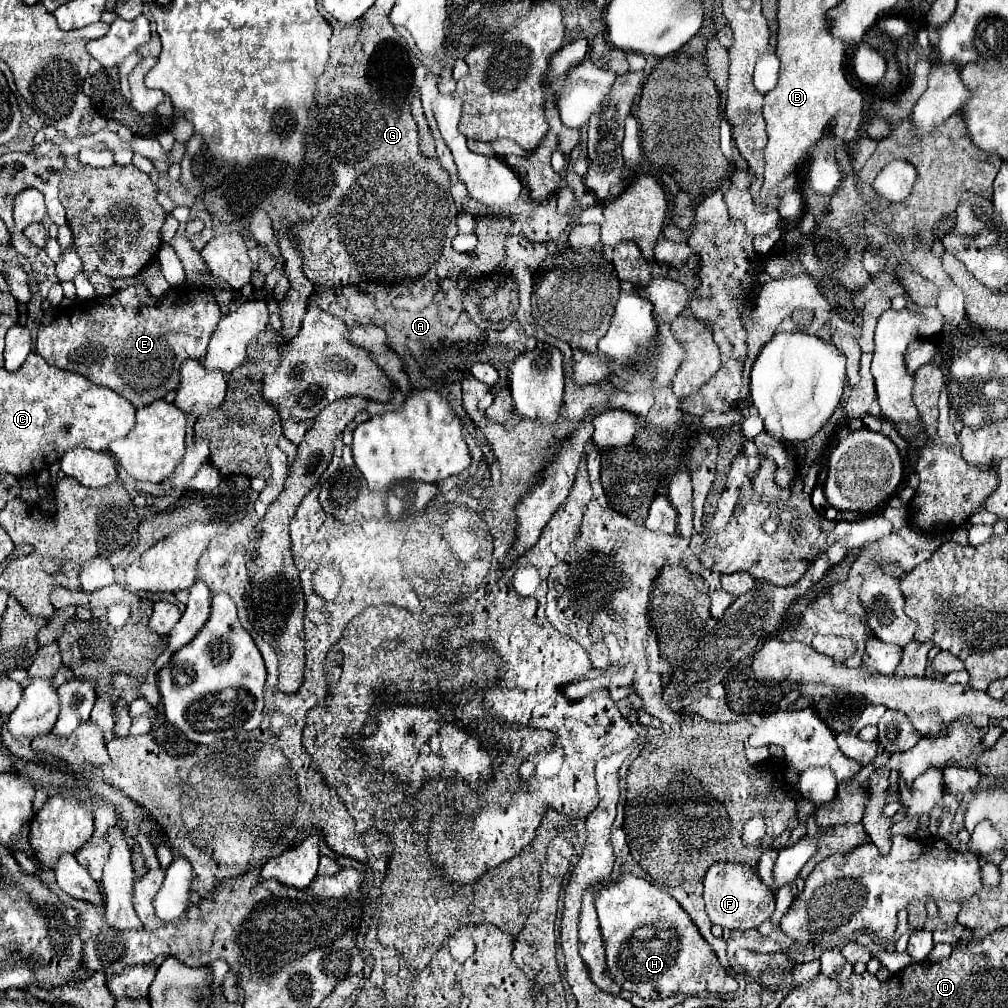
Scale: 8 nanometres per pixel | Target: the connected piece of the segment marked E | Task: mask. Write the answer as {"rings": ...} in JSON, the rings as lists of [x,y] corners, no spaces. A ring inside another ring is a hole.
{"rings":[[[182,284],[178,288],[172,288],[162,298],[154,298],[144,286],[130,286],[124,290],[116,290],[108,298],[96,296],[86,302],[76,300],[74,304],[60,308],[50,324],[40,326],[36,338],[36,352],[50,366],[80,374],[98,386],[106,386],[138,408],[148,406],[154,400],[164,398],[170,390],[178,388],[180,364],[188,358],[202,360],[206,356],[210,334],[216,330],[220,316],[222,312],[218,308],[218,302],[206,288]]]}

